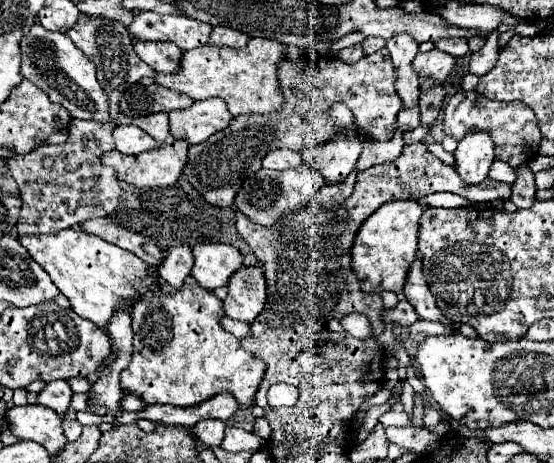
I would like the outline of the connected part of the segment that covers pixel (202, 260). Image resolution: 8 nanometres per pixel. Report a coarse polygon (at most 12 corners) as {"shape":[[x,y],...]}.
{"shape":[[227,244],[193,246],[199,286],[225,286],[243,256]]}

